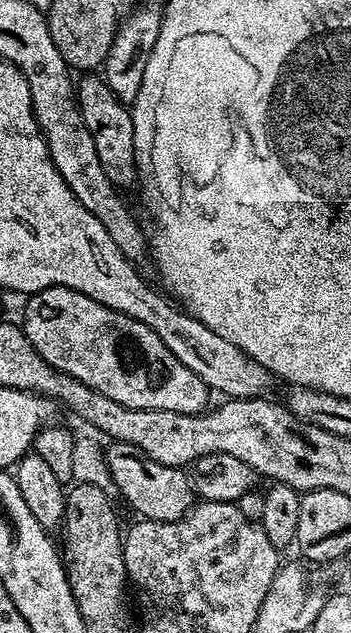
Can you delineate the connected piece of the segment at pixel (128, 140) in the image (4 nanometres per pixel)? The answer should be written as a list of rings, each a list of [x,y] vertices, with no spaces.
[[[87,75],[77,85],[77,100],[81,119],[85,119],[85,127],[89,127],[89,135],[93,135],[93,143],[97,146],[97,156],[101,158],[101,168],[105,175],[115,184],[116,189],[127,191],[136,184],[139,166],[135,163],[135,118],[132,110],[124,102],[119,101],[109,88],[106,80]]]

